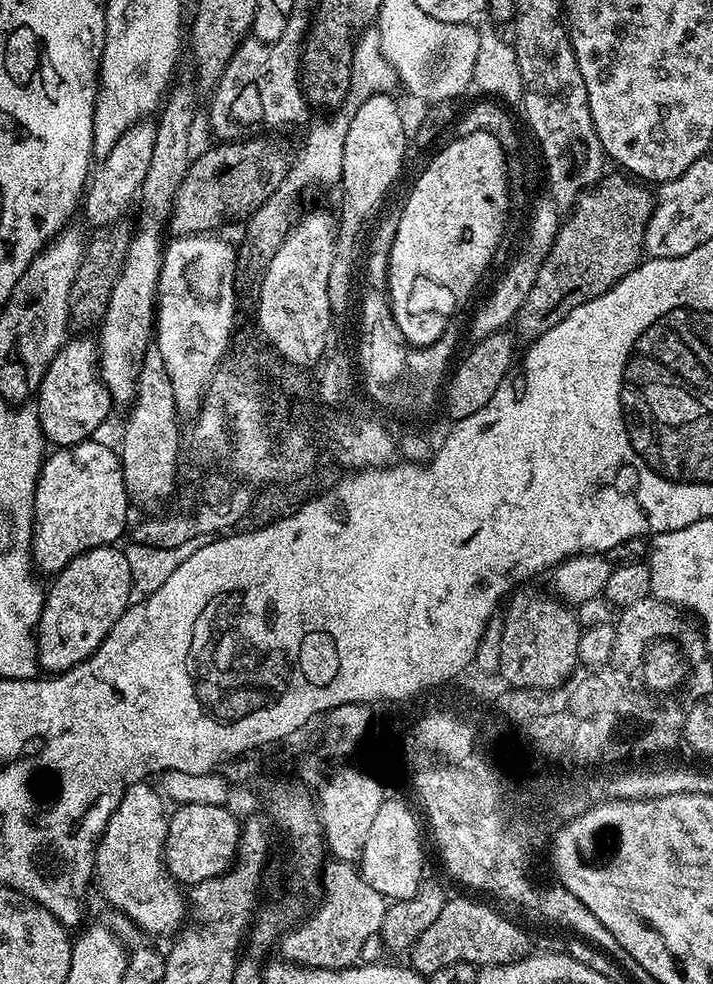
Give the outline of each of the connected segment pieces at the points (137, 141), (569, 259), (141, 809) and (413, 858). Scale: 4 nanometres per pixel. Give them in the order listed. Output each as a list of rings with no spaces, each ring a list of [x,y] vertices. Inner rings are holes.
[[[152,118],[139,120],[134,126],[130,126],[130,130],[126,130],[126,134],[122,134],[122,138],[118,138],[118,142],[114,142],[114,150],[110,150],[110,154],[106,154],[95,165],[82,197],[82,216],[84,212],[93,229],[113,224],[125,215],[124,211],[131,204],[133,207],[140,184],[146,178],[146,170],[150,170],[155,137],[156,120]]]
[[[605,175],[601,183],[593,184],[587,192],[579,196],[570,209],[572,217],[569,220],[567,217],[561,223],[554,238],[554,246],[550,246],[547,252],[543,253],[536,269],[534,286],[530,286],[530,294],[526,294],[526,302],[522,302],[514,321],[515,335],[521,341],[522,339],[524,342],[537,340],[542,334],[546,334],[546,330],[558,326],[558,322],[562,322],[562,318],[566,318],[570,310],[582,306],[594,296],[601,296],[606,289],[614,287],[641,263],[644,252],[644,231],[650,222],[654,196],[651,191],[647,192],[644,189],[647,187],[643,183],[627,175],[619,175]]]
[[[148,782],[128,786],[96,846],[94,884],[113,904],[113,909],[128,916],[141,933],[172,938],[185,927],[186,896],[164,866],[164,838],[169,818],[164,807],[164,797]]]
[[[385,799],[366,836],[358,867],[363,880],[387,901],[395,902],[417,895],[419,884],[424,878],[422,848],[416,844],[419,840],[420,832],[413,814],[400,801]]]

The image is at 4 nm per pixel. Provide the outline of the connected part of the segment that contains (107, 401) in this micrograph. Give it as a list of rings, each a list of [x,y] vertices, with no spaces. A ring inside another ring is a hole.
[[[72,338],[58,350],[34,397],[34,407],[40,419],[40,428],[44,431],[44,439],[49,445],[69,448],[71,444],[81,444],[83,440],[91,440],[97,435],[96,431],[114,409],[114,401],[100,380],[98,344],[95,339]]]

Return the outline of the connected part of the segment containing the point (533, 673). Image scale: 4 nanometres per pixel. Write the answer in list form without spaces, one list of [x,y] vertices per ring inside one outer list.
[[[519,592],[507,601],[508,613],[502,621],[499,675],[504,675],[513,688],[556,689],[578,668],[582,629],[576,620],[576,613],[555,595]]]

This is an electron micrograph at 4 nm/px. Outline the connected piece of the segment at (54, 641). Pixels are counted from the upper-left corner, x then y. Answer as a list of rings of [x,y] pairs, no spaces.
[[[116,546],[95,548],[71,560],[47,589],[44,609],[36,627],[36,658],[45,673],[68,672],[98,650],[118,618],[130,606],[129,563]]]

